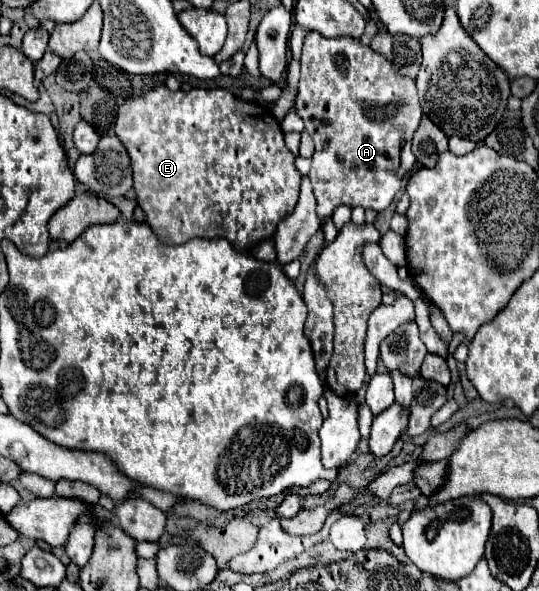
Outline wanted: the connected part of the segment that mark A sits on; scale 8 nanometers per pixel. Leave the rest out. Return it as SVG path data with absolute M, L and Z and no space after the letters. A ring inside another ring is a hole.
M308 32L306 38L304 38L304 46L302 46L302 58L300 58L300 66L302 66L302 72L300 72L300 84L298 84L298 96L296 96L296 102L294 102L294 110L296 114L304 120L304 126L306 126L306 132L312 136L314 140L314 156L312 156L312 168L310 168L310 182L314 186L314 196L316 196L316 202L318 202L318 218L320 218L320 226L324 226L326 218L332 216L334 208L336 206L362 206L362 208L372 208L376 212L384 210L390 206L390 202L394 200L394 196L400 192L402 188L402 180L408 172L412 172L414 164L416 164L416 158L410 150L410 142L412 142L412 134L414 130L418 128L420 124L420 118L422 118L422 110L420 110L420 102L418 102L418 88L416 88L416 82L412 78L406 78L398 72L394 72L392 64L382 58L382 54L378 54L376 50L372 50L370 46L362 44L360 40L354 42L354 38L324 38L322 34L318 32Z

